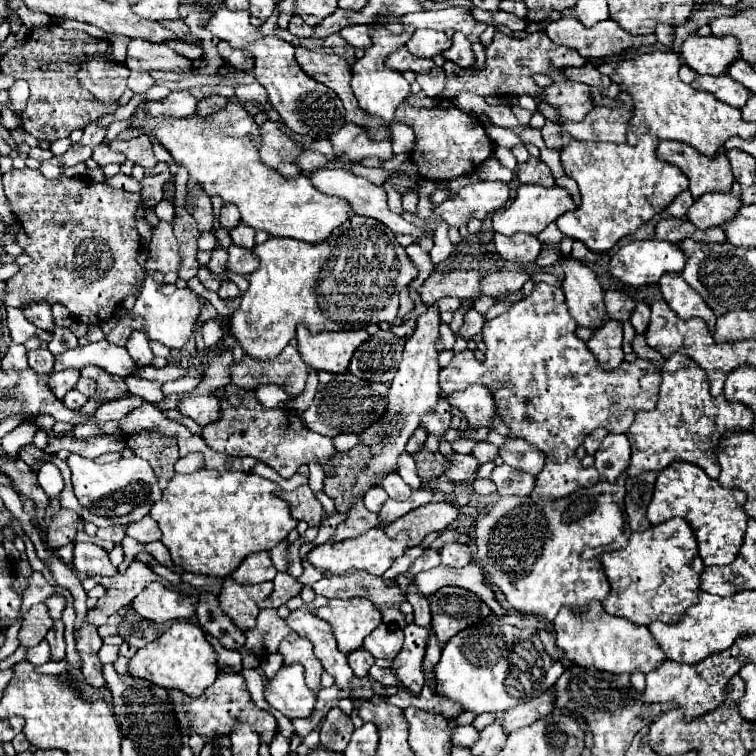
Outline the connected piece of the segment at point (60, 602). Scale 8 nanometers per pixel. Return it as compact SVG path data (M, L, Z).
M55 593L55 595L51 595L49 599L45 599L45 605L49 607L49 615L51 615L53 619L61 619L67 601L65 601L63 595L57 595L57 593Z

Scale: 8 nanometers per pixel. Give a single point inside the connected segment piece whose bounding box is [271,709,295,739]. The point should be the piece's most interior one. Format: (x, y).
(285, 726)

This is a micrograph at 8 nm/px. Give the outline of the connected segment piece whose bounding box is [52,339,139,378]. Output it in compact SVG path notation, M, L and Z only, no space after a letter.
M103 341L69 349L55 357L53 371L67 368L83 369L87 366L101 367L112 375L121 378L134 376L138 365L125 353L125 347L119 347Z

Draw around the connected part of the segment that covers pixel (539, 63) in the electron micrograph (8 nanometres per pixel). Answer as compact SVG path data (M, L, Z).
M495 33L493 37L493 43L485 47L485 55L487 55L487 61L485 61L485 67L479 69L477 65L471 65L469 68L461 68L453 62L447 60L443 65L443 70L446 75L446 86L441 93L443 99L453 99L457 97L459 93L463 91L469 91L469 93L475 93L475 95L481 95L481 97L487 97L487 95L497 95L497 97L511 97L511 95L531 95L537 99L539 103L539 113L549 119L549 121L557 121L557 113L551 105L545 105L539 95L543 93L541 87L537 87L531 79L531 75L535 73L545 73L545 75L551 75L553 81L561 81L559 76L553 76L559 71L563 71L565 67L569 65L585 65L587 59L581 57L575 49L569 49L569 47L563 47L563 45L555 45L545 33L529 33L527 37L523 39L513 39L513 37L507 37L503 33Z

